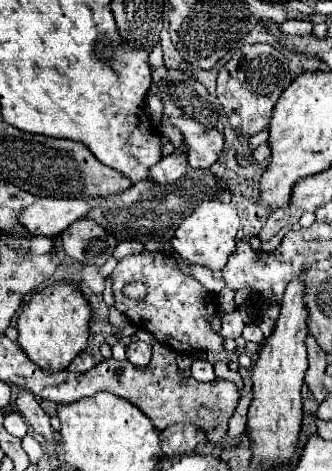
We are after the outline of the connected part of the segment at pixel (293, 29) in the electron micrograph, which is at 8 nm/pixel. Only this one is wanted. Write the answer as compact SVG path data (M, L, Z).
M290 19L280 26L280 32L287 36L305 36L312 32L313 25L310 22Z

